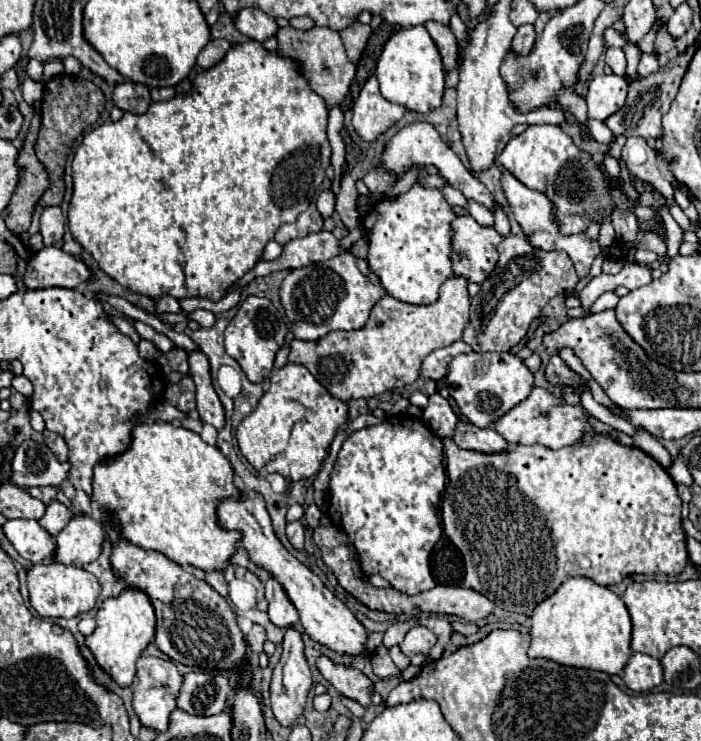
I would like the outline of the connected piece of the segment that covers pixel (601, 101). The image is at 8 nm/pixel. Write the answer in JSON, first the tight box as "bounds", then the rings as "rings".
{"bounds":[587,75,629,121],"rings":[[[599,75],[587,87],[589,119],[605,121],[625,105],[629,83],[619,75]]]}

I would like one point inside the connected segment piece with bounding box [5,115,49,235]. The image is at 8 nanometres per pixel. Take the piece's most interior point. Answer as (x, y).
(33, 183)

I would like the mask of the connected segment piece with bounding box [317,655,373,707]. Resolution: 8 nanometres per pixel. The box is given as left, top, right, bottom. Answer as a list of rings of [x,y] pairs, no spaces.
[[[325,655],[317,657],[317,669],[341,695],[359,701],[363,707],[369,707],[373,695],[373,681],[365,677],[363,671],[351,665],[335,663]]]

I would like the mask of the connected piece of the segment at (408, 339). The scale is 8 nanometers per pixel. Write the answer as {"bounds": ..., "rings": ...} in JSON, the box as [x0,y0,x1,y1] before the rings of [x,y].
{"bounds":[289,277,471,401],"rings":[[[449,277],[439,291],[439,299],[431,305],[409,305],[403,301],[397,301],[389,295],[381,297],[369,315],[369,321],[363,329],[353,329],[353,331],[331,331],[327,337],[321,337],[319,341],[301,341],[293,339],[289,343],[289,361],[291,363],[301,363],[305,365],[313,377],[337,399],[349,401],[349,399],[359,399],[359,397],[377,397],[389,389],[399,389],[409,383],[413,383],[419,377],[419,369],[423,359],[433,353],[435,349],[447,347],[455,341],[461,339],[463,329],[469,323],[469,307],[471,307],[471,297],[467,291],[467,279],[465,277]]]}

